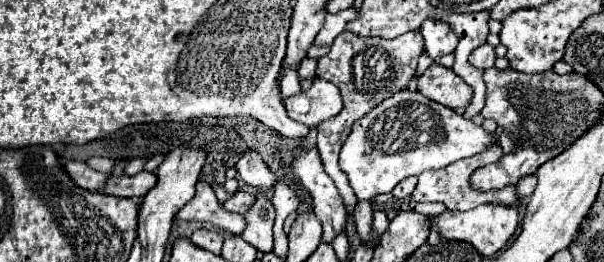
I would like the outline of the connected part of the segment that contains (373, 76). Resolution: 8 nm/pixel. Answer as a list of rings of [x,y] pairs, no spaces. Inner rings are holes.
[[[342,32],[334,38],[334,44],[326,56],[318,60],[316,76],[332,82],[342,92],[344,108],[334,120],[326,120],[322,126],[318,126],[318,152],[324,164],[326,174],[334,180],[336,188],[344,196],[344,204],[348,206],[348,212],[354,212],[354,206],[358,200],[354,200],[354,192],[348,184],[346,174],[338,166],[338,154],[346,140],[346,136],[352,132],[352,126],[364,118],[370,110],[374,110],[380,102],[390,98],[392,94],[404,90],[408,82],[416,74],[418,58],[424,52],[424,40],[420,32],[406,32],[392,40],[378,40],[378,38],[362,38],[352,32]]]

